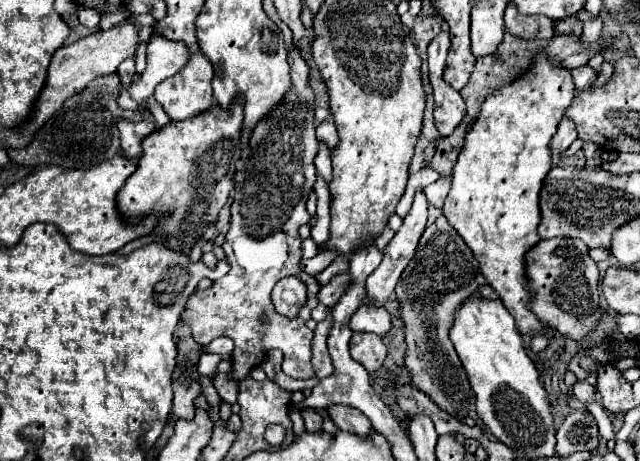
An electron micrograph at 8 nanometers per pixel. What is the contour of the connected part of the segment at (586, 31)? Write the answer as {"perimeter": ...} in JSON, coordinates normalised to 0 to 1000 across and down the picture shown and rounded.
{"perimeter":[[[939,37],[917,41],[914,54],[911,54],[911,85],[914,89],[933,89],[939,80],[939,63],[942,63],[942,41]]]}

